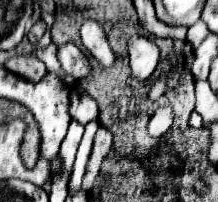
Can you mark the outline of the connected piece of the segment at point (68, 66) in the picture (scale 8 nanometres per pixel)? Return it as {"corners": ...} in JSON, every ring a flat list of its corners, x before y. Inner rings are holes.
{"corners":[[71,41,57,47,57,61,61,65,61,71,67,73,67,75,71,75,75,81,91,77,91,69,89,69,87,57]]}

